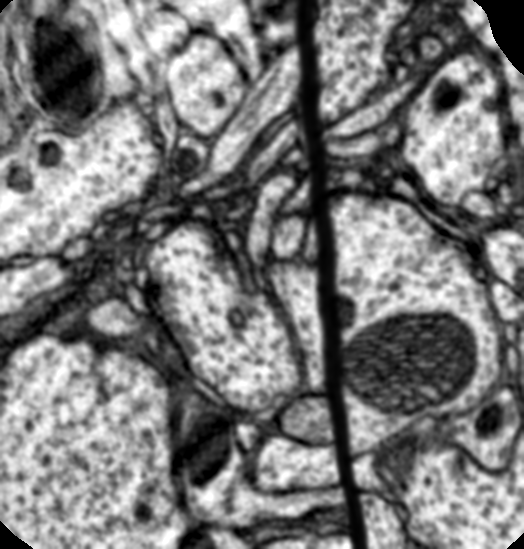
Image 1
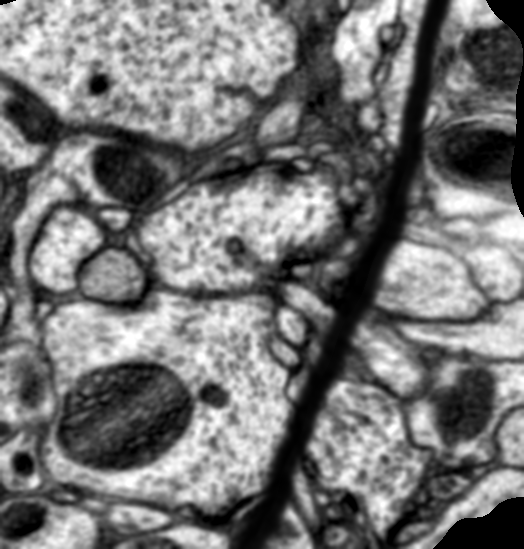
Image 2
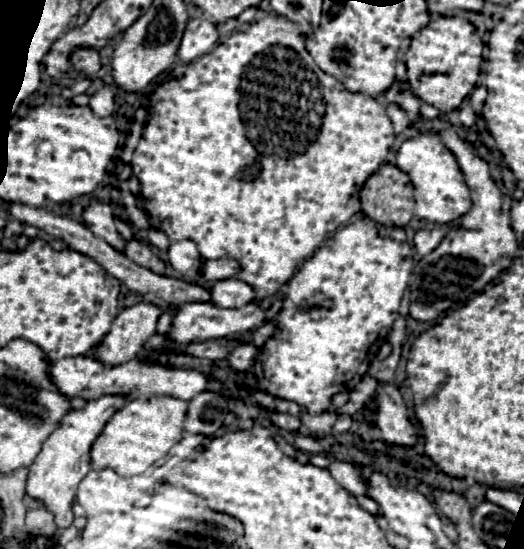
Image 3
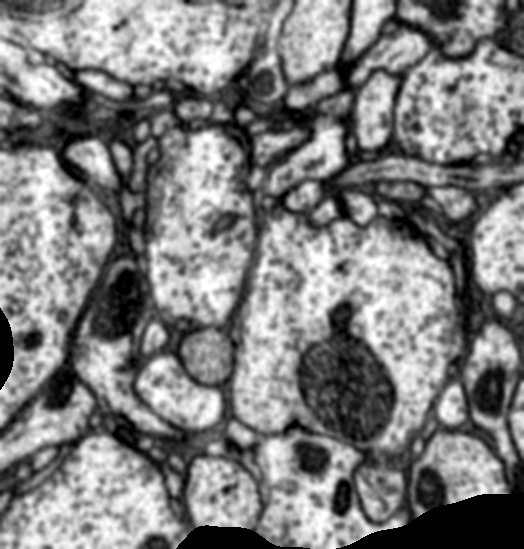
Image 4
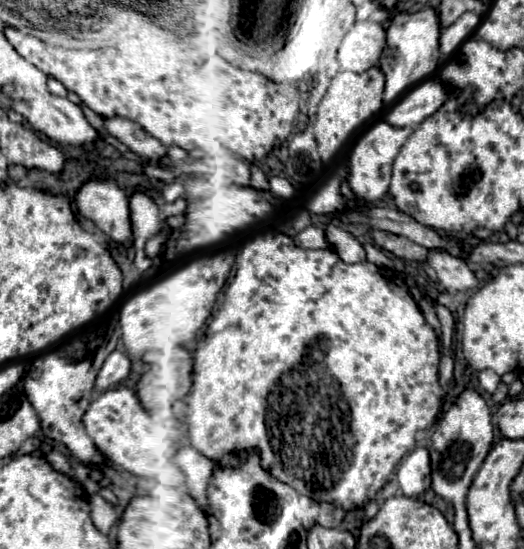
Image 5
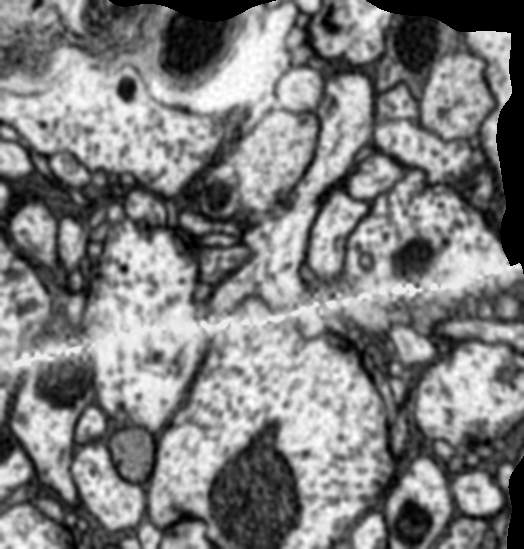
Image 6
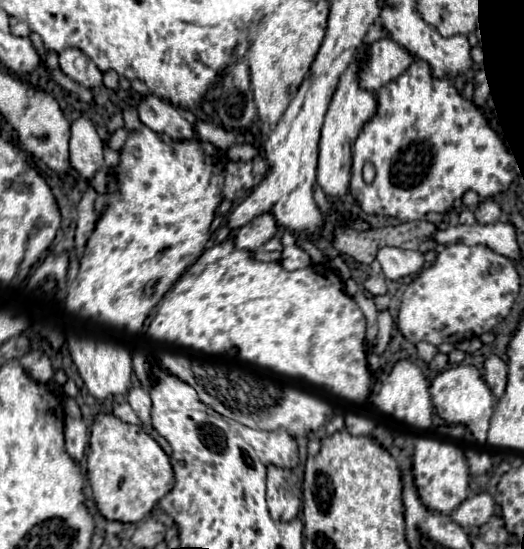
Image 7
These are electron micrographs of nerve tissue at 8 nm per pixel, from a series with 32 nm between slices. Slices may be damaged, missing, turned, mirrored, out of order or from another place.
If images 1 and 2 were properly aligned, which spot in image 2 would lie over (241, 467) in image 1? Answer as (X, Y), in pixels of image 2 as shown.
(86, 198)

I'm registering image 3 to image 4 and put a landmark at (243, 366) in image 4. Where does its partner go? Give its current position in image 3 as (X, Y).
(361, 172)

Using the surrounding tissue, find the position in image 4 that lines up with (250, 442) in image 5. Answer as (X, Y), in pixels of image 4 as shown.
(289, 405)

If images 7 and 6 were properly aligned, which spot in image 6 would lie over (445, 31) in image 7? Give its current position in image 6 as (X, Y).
(446, 136)

